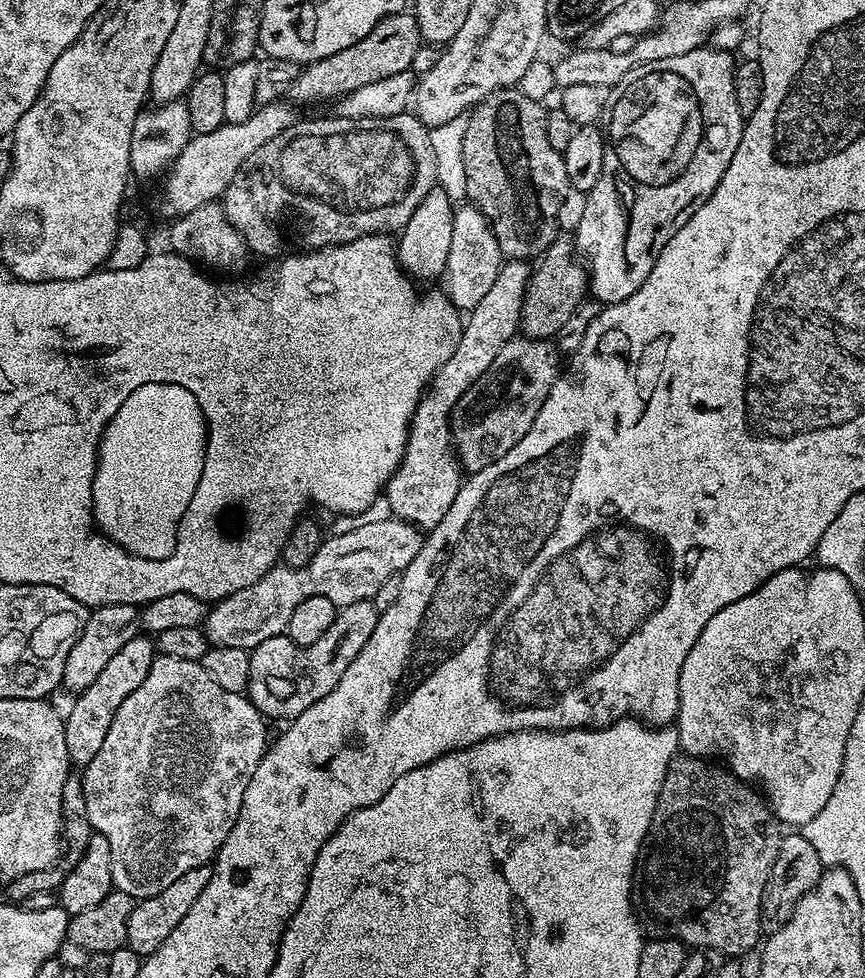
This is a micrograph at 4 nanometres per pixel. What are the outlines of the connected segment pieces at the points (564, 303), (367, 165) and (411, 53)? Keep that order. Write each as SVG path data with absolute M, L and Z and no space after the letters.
M557 238L542 253L538 263L540 265L531 273L528 293L524 296L524 313L520 316L520 328L523 335L531 336L534 340L548 340L557 336L574 310L586 300L590 292L590 281L585 265L574 255L571 239Z
M408 110L399 112L397 116L386 118L358 118L339 114L333 116L333 120L301 119L282 134L270 138L270 142L258 146L258 150L254 150L254 154L250 154L250 158L242 162L238 174L234 174L234 182L230 182L230 186L224 191L222 197L224 213L228 221L238 230L238 234L242 234L242 238L255 255L257 252L260 256L280 258L285 254L295 253L297 250L319 250L331 248L333 244L351 244L353 240L363 236L399 233L410 222L410 214L418 210L426 194L430 194L430 190L437 187L436 162L430 132L425 128L419 116Z
M393 11L384 16L378 26L374 26L374 30L366 34L366 38L354 42L354 46L346 46L346 50L330 54L330 58L315 60L313 64L307 65L301 71L299 79L288 85L287 95L292 95L291 99L297 105L320 104L323 100L339 101L362 86L370 86L370 82L382 82L384 78L394 78L394 74L409 71L420 48L422 49L420 27L415 15L411 11Z

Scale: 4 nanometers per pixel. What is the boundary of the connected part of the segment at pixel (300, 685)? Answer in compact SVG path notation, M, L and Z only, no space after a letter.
M372 600L352 602L339 609L329 630L317 642L302 647L286 634L262 642L251 651L249 700L267 719L293 720L302 710L320 701L330 690L336 688L350 662L369 641L379 620L379 609Z

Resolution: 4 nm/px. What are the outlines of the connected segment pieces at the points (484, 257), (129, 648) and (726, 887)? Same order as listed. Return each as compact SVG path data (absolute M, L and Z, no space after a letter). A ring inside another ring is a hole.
M460 206L455 209L452 218L452 233L450 234L450 254L446 269L446 291L451 303L460 310L470 310L482 302L494 286L494 278L498 278L502 257L500 247L492 233L489 224L480 209L475 206Z
M137 634L133 640L126 642L122 650L118 650L118 654L114 654L114 658L106 662L102 674L98 674L98 678L94 678L94 682L90 682L90 686L75 697L76 701L73 702L68 716L66 712L64 720L69 757L90 758L98 754L98 750L102 750L102 742L106 742L106 734L108 727L114 722L114 714L118 714L122 702L126 702L126 698L134 694L134 690L138 690L142 682L146 682L146 674L150 674L152 663L156 661L157 645L153 641L151 644L147 639L151 640L147 635Z
M687 754L673 756L666 778L660 787L660 800L663 803L668 803L672 807L672 812L657 810L652 816L646 837L646 847L643 849L642 858L637 859L636 868L632 872L632 902L643 927L647 931L649 928L652 934L657 937L681 940L692 950L709 948L719 952L721 957L724 958L740 958L743 957L743 952L750 951L752 947L755 949L762 940L762 935L760 936L760 900L762 904L768 887L768 876L772 872L772 867L776 865L777 860L782 855L782 843L780 844L782 825L772 813L767 799L753 785L732 775L727 767L719 766L720 768L715 768L712 764L715 763L699 756Z

